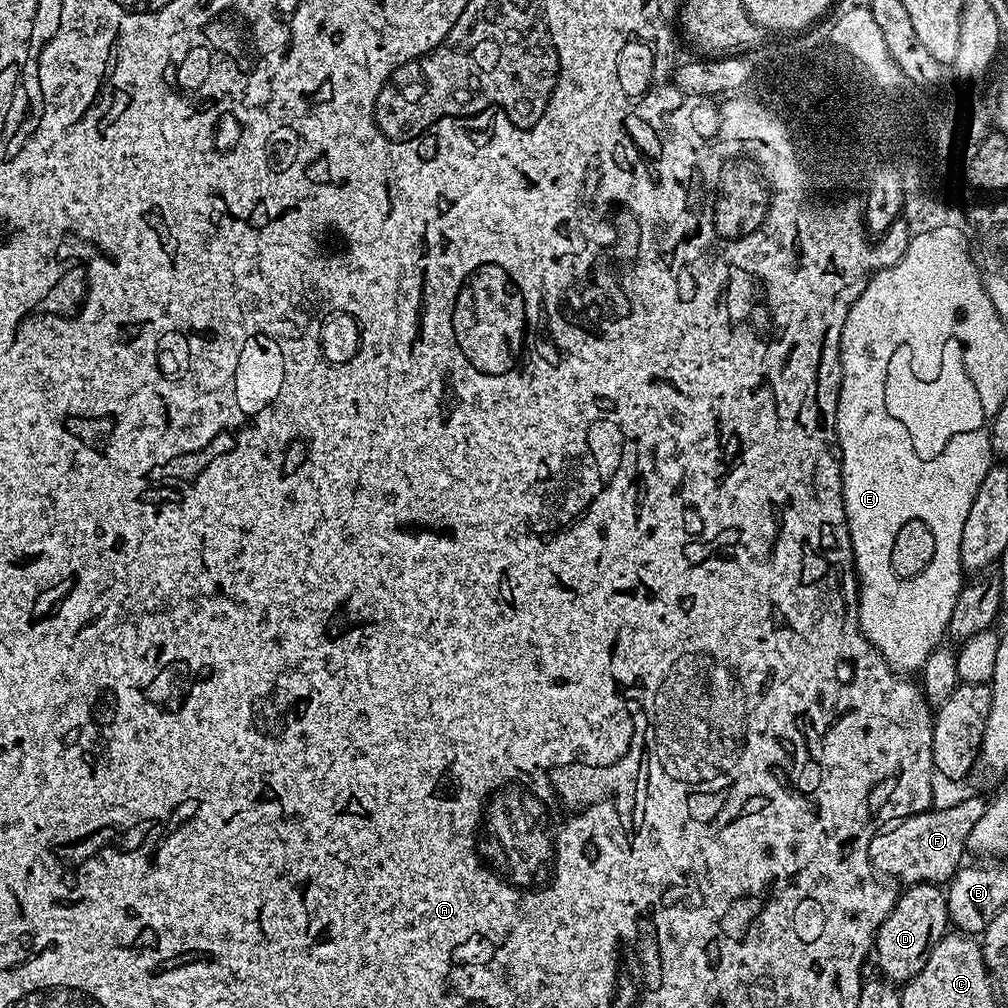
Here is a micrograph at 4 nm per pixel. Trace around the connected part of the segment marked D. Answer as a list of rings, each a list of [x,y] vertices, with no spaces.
[[[914,884],[897,895],[886,922],[876,935],[874,956],[880,959],[879,975],[889,982],[913,980],[930,959],[930,950],[949,931],[948,898],[943,887],[934,884]]]

